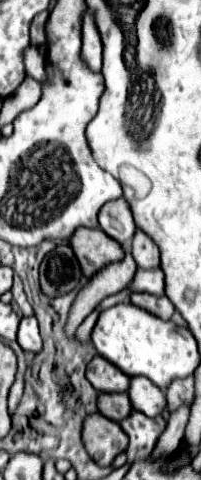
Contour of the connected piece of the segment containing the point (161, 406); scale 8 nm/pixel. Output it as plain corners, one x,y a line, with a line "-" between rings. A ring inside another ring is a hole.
131,377
131,387
127,395
131,399
131,405
147,417
163,415
167,407
165,393
155,383
149,383
149,379
145,377

